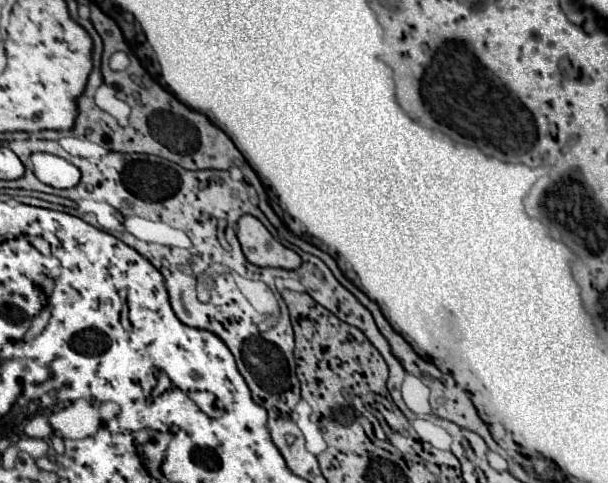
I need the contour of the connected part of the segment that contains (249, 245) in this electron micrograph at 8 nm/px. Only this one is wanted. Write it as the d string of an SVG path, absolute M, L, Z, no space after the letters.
M244 215L238 221L238 241L242 247L242 253L248 263L256 267L278 267L278 269L298 269L300 257L280 245L264 225L252 217Z

